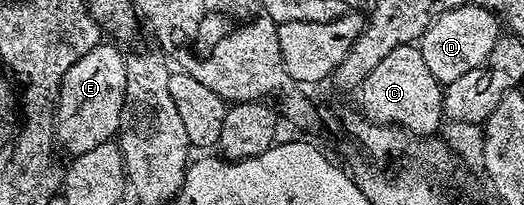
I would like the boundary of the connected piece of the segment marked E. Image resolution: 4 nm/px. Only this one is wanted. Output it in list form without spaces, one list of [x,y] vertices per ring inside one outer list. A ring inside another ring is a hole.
[[[101,42],[96,44],[94,50],[83,55],[63,76],[57,96],[53,117],[53,137],[55,143],[70,153],[71,157],[81,156],[94,146],[111,141],[118,133],[120,112],[124,102],[124,89],[126,87],[126,56],[120,52],[115,43]]]

